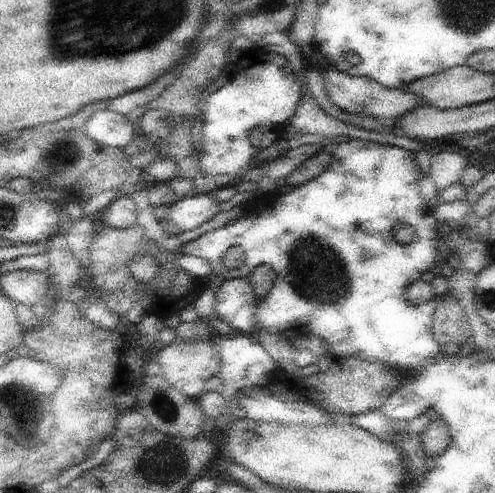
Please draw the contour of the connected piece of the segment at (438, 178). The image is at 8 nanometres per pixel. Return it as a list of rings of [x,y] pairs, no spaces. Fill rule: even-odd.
[[[445,151],[432,154],[429,174],[437,192],[444,192],[448,186],[458,183],[466,168],[468,162],[459,153]]]

